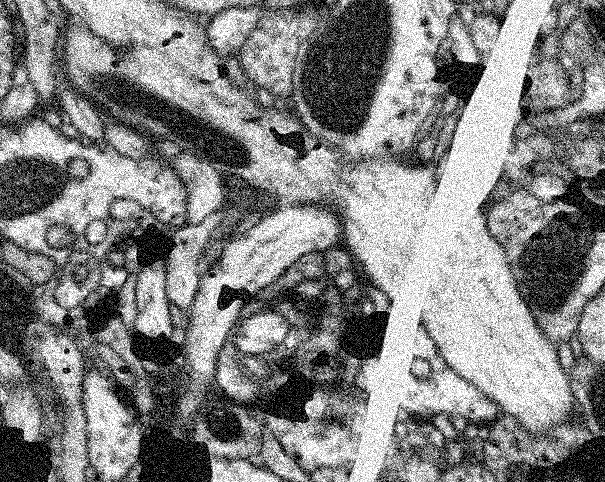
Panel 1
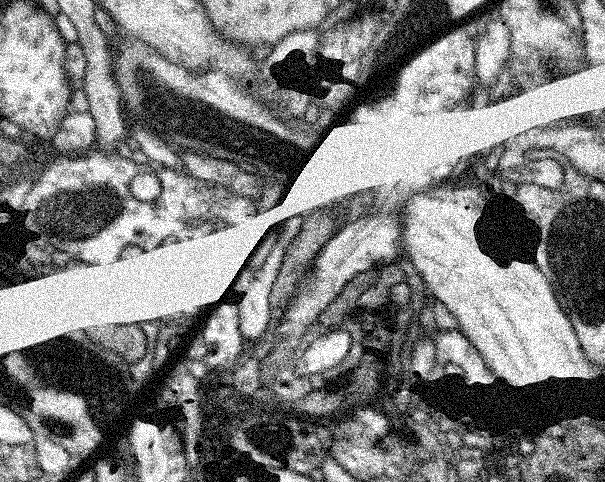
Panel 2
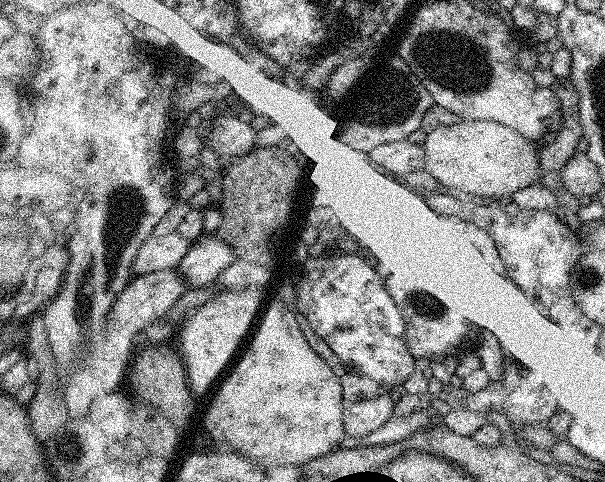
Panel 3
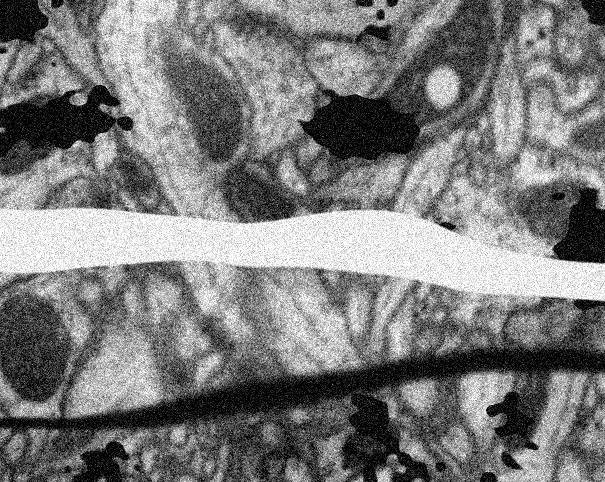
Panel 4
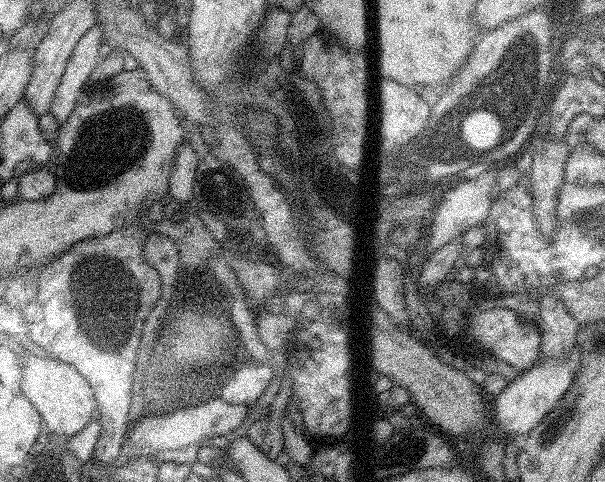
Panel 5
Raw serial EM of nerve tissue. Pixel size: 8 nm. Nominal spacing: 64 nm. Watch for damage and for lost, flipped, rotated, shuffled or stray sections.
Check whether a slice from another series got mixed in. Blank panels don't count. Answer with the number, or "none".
3

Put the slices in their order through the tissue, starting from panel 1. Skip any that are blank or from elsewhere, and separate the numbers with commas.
1, 2, 4, 5

